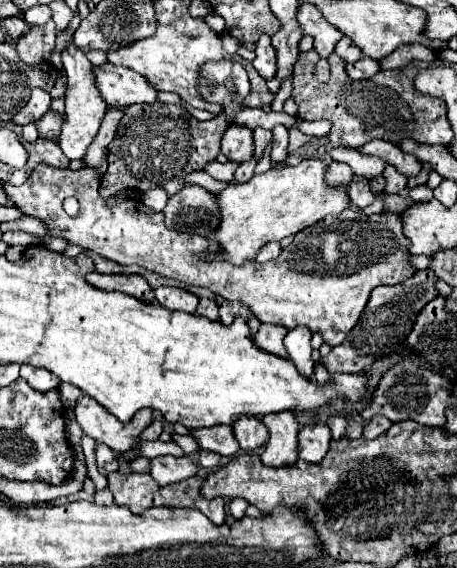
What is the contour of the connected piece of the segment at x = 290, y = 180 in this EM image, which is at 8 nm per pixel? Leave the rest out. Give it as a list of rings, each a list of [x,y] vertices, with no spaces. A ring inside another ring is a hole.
[[[308,159],[296,167],[270,169],[262,175],[254,175],[248,183],[224,189],[218,195],[222,223],[210,237],[222,245],[222,259],[244,263],[246,259],[254,259],[266,243],[296,235],[328,215],[340,215],[350,205],[348,185],[330,185],[326,181],[326,171],[328,165],[324,161]]]

